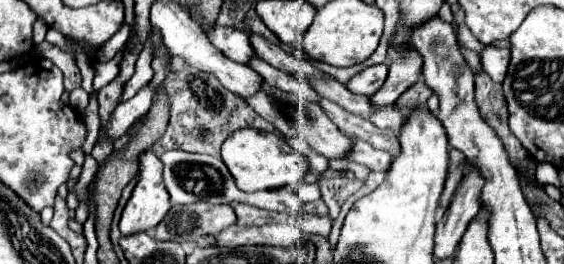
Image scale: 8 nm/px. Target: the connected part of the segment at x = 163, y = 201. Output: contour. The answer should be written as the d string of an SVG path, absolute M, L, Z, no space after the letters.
M151 149L139 155L139 181L123 209L119 221L121 235L133 235L155 229L171 209L169 193L163 185L161 173L163 163L155 157Z

